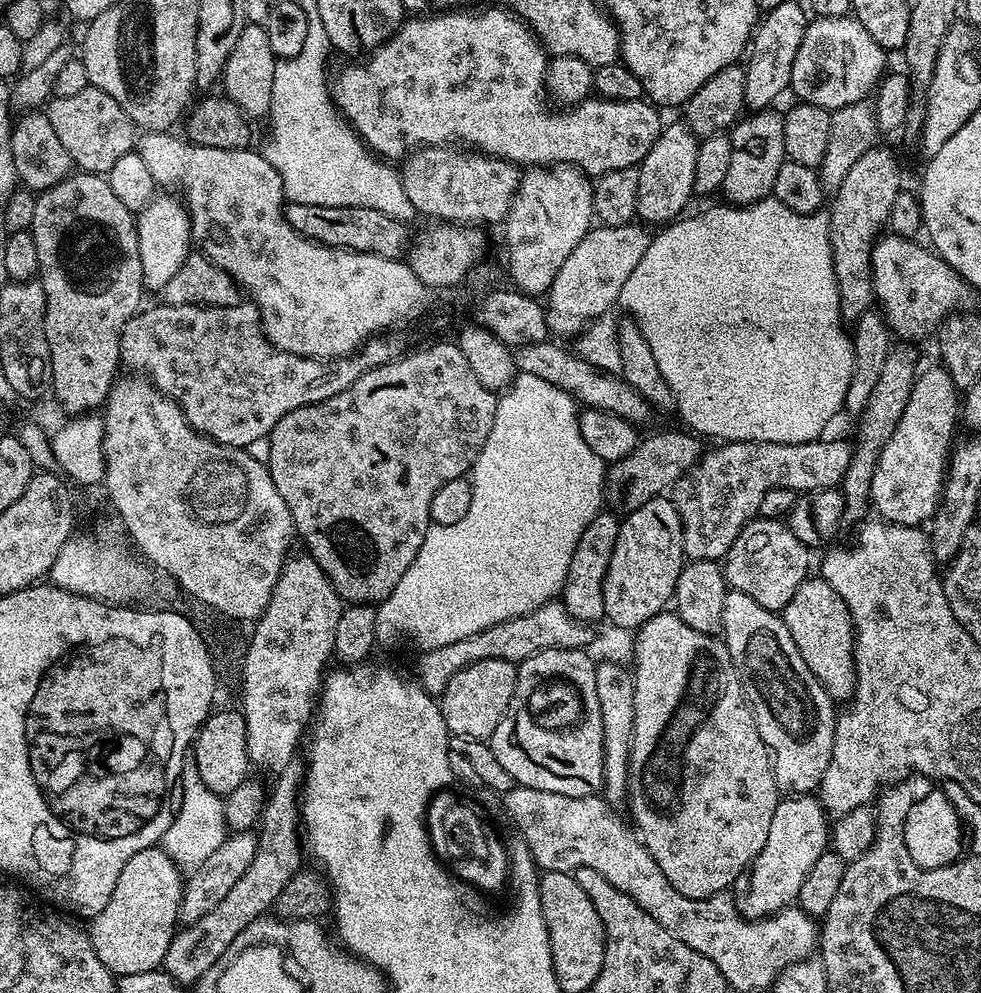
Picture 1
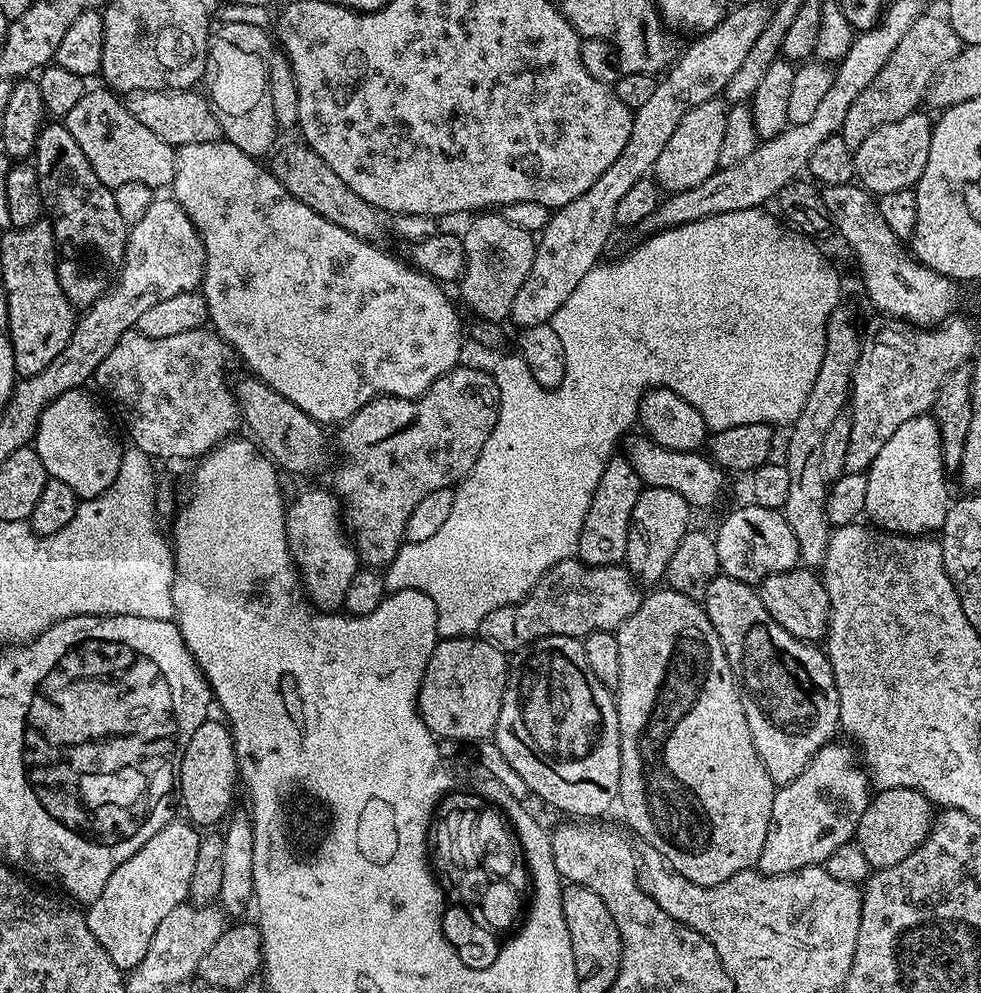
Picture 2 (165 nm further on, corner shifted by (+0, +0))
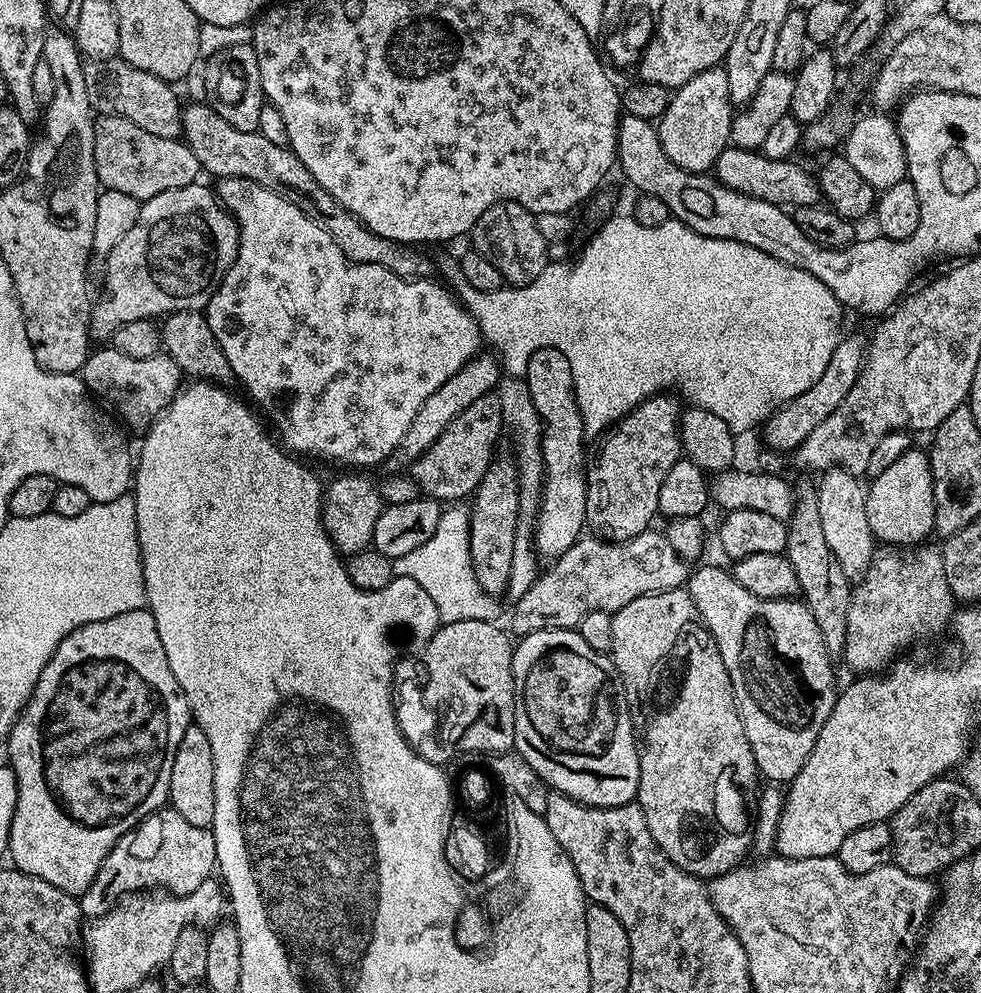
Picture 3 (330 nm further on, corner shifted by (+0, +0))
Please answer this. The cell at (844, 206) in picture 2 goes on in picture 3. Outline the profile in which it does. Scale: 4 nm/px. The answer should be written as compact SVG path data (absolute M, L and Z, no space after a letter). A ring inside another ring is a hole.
M729 146L718 154L718 162L714 169L714 175L721 184L725 184L730 190L738 190L747 196L762 198L762 202L770 202L787 206L789 209L810 208L821 203L820 182L815 175L812 176L800 164L795 164L795 159L772 160L770 157L761 154L759 151L751 148L737 148Z

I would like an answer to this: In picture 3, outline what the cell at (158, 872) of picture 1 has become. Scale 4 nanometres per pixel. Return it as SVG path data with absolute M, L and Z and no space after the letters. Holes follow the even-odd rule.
M165 806L152 812L138 827L118 838L115 846L108 851L94 882L90 882L88 889L78 898L80 910L85 917L95 918L109 912L124 897L140 894L145 890L163 890L174 896L185 896L198 890L202 882L209 880L216 867L216 843L211 831L202 826L193 826L191 822L186 822L186 818L182 818L182 814L178 814L170 806Z

